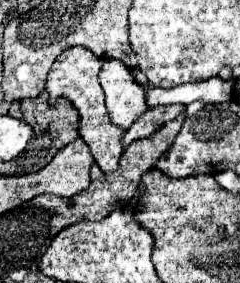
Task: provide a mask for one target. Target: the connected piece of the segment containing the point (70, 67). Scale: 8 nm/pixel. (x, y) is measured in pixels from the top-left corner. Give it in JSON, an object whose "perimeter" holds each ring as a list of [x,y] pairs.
{"perimeter":[[[72,46],[66,48],[56,62],[50,68],[48,80],[46,80],[46,92],[48,92],[48,104],[54,104],[58,98],[66,98],[72,102],[72,106],[78,110],[80,116],[80,136],[82,140],[88,144],[96,164],[104,170],[104,172],[114,172],[118,168],[120,156],[124,152],[122,146],[122,136],[126,134],[122,128],[118,128],[116,124],[112,124],[106,104],[104,104],[104,90],[98,82],[98,72],[102,68],[102,58],[94,56],[90,50],[86,50],[84,46]]]}

